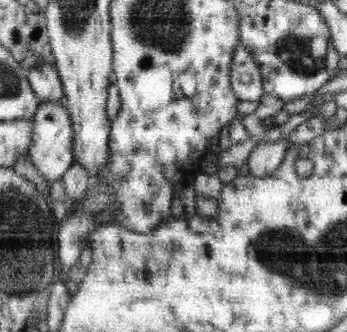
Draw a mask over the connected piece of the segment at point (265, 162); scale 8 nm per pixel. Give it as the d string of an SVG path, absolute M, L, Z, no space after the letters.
M274 140L274 142L259 143L244 167L248 174L254 177L263 177L276 171L282 165L286 152L285 140Z

